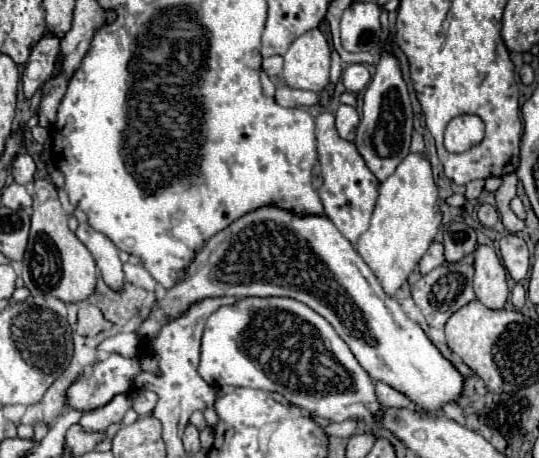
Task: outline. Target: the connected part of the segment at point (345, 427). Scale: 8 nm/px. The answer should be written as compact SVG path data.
M350 418L350 420L344 420L344 422L330 424L324 430L326 430L328 436L344 436L344 438L348 438L348 436L352 436L356 432L356 428L358 428L358 420Z

